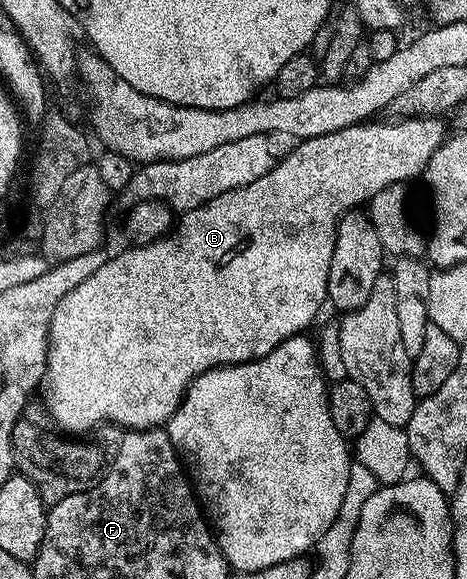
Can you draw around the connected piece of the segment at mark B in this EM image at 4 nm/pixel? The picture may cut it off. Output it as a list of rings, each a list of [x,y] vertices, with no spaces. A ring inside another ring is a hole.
[[[404,116],[396,119],[398,122],[377,122],[381,120],[370,120],[364,124],[358,124],[356,126],[348,126],[343,128],[339,132],[331,132],[327,136],[315,136],[314,138],[306,138],[298,141],[297,146],[285,159],[278,161],[265,176],[259,180],[255,180],[254,183],[249,183],[245,187],[237,187],[233,191],[223,192],[222,195],[215,196],[214,199],[207,203],[203,203],[199,207],[195,207],[194,210],[188,210],[180,215],[179,221],[176,223],[175,229],[168,236],[160,237],[156,241],[148,241],[146,244],[137,244],[134,250],[125,250],[118,258],[113,258],[110,262],[105,263],[103,266],[96,267],[89,274],[88,277],[84,277],[83,281],[78,283],[73,291],[64,298],[59,305],[55,308],[53,313],[53,322],[49,325],[49,341],[51,343],[49,347],[49,356],[43,367],[43,375],[45,374],[45,406],[49,409],[49,414],[62,426],[60,429],[65,432],[81,432],[77,430],[89,430],[92,426],[97,426],[100,422],[114,422],[117,426],[125,426],[126,431],[131,430],[152,430],[154,428],[161,428],[168,423],[172,418],[173,413],[179,409],[182,402],[185,401],[185,393],[192,386],[193,382],[201,374],[206,374],[209,370],[216,370],[219,366],[238,366],[240,362],[254,362],[259,360],[263,356],[267,356],[271,352],[275,352],[275,348],[279,348],[279,344],[283,344],[287,339],[294,338],[297,334],[305,334],[308,331],[308,326],[312,324],[317,318],[317,313],[321,310],[321,305],[326,305],[329,293],[327,292],[327,276],[331,272],[331,256],[335,252],[335,240],[337,239],[337,226],[340,225],[342,218],[346,217],[356,206],[364,207],[368,202],[379,192],[383,192],[383,188],[388,186],[396,186],[398,184],[408,183],[408,178],[420,179],[424,175],[425,169],[429,167],[429,161],[431,156],[435,156],[435,152],[441,146],[441,143],[445,141],[447,137],[447,131],[445,126],[441,123],[442,119],[437,116],[418,116],[415,118],[407,118]]]

